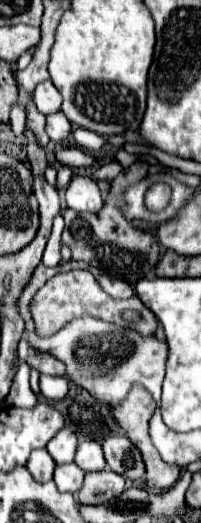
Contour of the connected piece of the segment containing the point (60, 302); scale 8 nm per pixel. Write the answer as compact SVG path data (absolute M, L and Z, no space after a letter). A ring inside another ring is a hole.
M71 270L71 272L63 272L63 274L57 274L53 276L45 286L43 290L37 292L35 300L33 300L33 306L31 306L31 314L33 314L33 320L37 324L37 332L39 334L53 334L57 332L59 328L63 328L63 324L67 324L69 320L81 316L81 314L91 314L95 318L101 318L101 320L107 320L107 322L115 322L115 324L121 324L125 328L135 328L135 330L141 330L141 334L153 334L155 328L157 328L157 318L155 314L143 306L143 302L133 296L131 300L115 300L111 298L101 286L99 282L95 280L95 276L89 272L89 270ZM125 310L135 310L141 314L141 320L135 320L129 324L129 320L123 318L123 312Z

